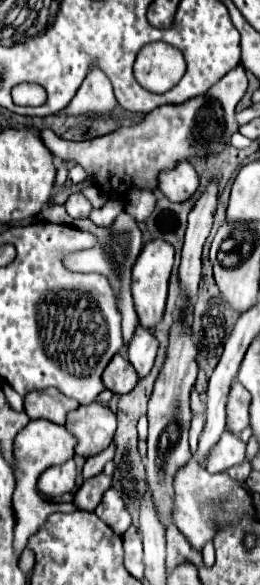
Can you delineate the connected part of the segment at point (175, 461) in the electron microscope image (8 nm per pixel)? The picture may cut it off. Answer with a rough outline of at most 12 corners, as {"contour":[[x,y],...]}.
{"contour":[[176,321],[148,401],[146,483],[164,527],[188,447],[192,331]]}

